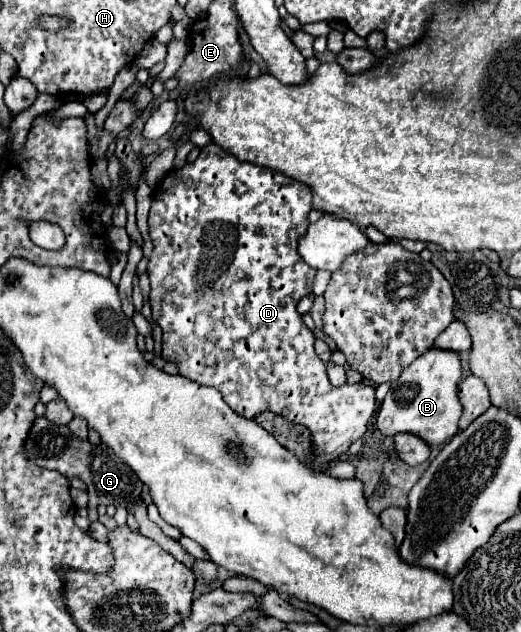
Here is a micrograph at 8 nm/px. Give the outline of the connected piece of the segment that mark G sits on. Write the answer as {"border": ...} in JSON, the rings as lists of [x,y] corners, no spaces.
{"border":[[[45,417],[35,419],[35,423],[29,429],[29,435],[25,439],[23,453],[27,455],[29,461],[37,463],[39,467],[55,469],[65,477],[83,479],[89,487],[87,509],[97,507],[97,505],[125,505],[127,507],[135,497],[141,495],[141,489],[143,489],[143,483],[139,481],[139,477],[127,465],[123,465],[123,461],[119,461],[115,457],[115,453],[111,453],[111,449],[107,449],[107,445],[101,443],[101,445],[93,447],[89,441],[77,439],[69,431],[69,427],[53,425]]]}

